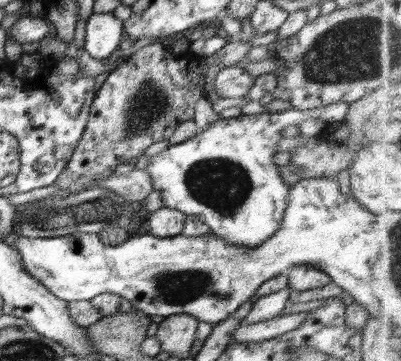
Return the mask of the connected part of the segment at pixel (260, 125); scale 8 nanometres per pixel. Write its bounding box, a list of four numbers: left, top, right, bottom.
[145,102,348,248]

